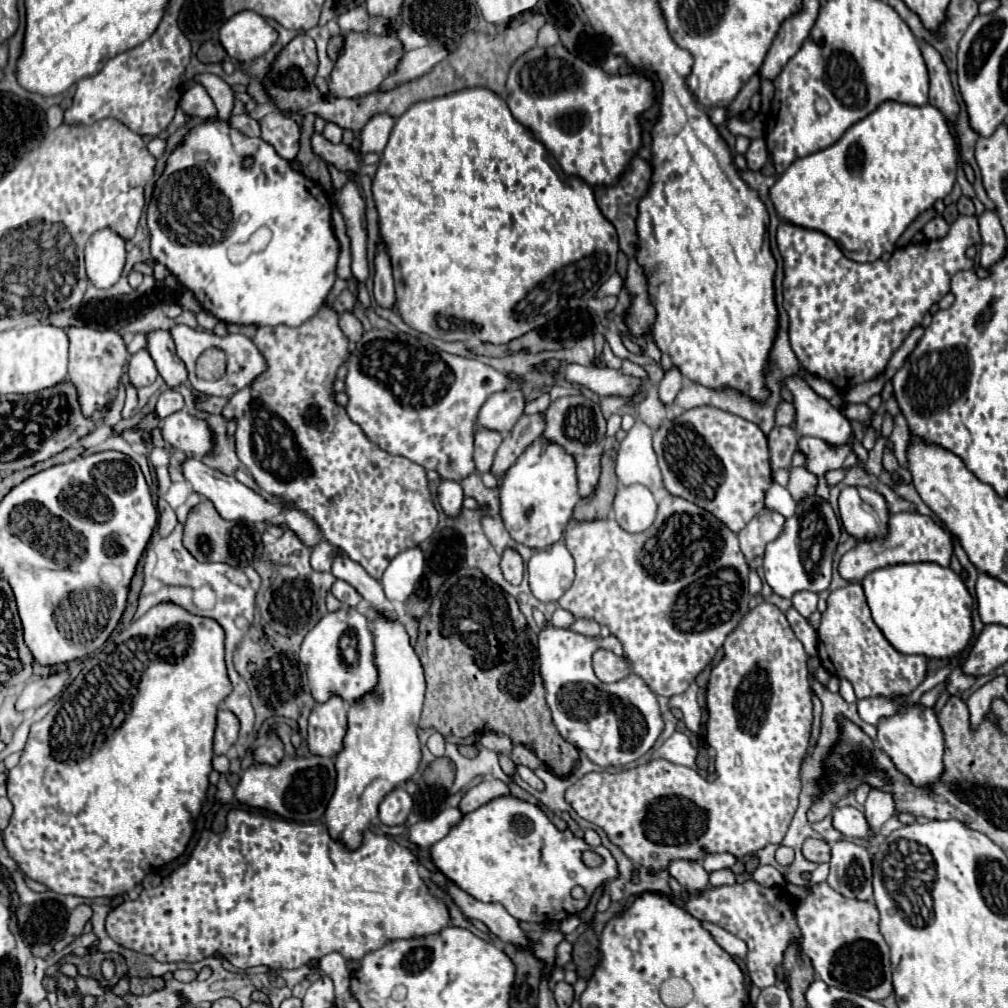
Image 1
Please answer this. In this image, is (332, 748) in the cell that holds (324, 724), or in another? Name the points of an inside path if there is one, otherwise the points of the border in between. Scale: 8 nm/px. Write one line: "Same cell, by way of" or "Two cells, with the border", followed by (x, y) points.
Same cell, by way of (332, 747)

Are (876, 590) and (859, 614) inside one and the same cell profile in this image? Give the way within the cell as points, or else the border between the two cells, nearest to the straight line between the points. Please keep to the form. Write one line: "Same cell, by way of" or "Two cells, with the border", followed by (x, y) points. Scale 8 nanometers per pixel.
Two cells, with the border (860, 583), (863, 586), (873, 621), (883, 632), (885, 639), (899, 653), (927, 657)

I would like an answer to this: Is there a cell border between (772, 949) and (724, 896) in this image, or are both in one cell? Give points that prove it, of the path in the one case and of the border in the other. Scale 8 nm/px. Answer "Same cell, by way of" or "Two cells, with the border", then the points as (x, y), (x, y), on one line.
Same cell, by way of (763, 942), (734, 900)

